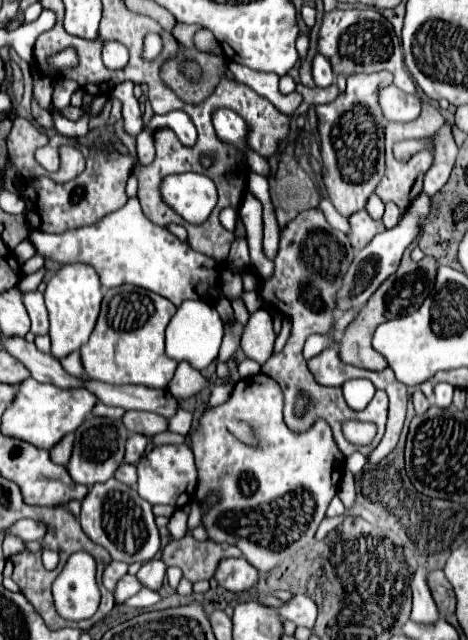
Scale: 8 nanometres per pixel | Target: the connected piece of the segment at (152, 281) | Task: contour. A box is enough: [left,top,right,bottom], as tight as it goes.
[29,198,221,308]

